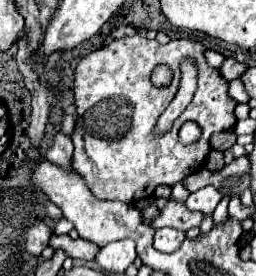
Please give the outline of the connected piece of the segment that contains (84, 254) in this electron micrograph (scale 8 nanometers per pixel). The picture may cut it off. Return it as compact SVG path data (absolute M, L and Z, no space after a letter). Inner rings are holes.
M53 236L51 238L51 246L53 248L61 248L67 256L71 256L73 260L93 260L99 252L99 246L93 242L87 242L83 238L69 238L69 236Z

